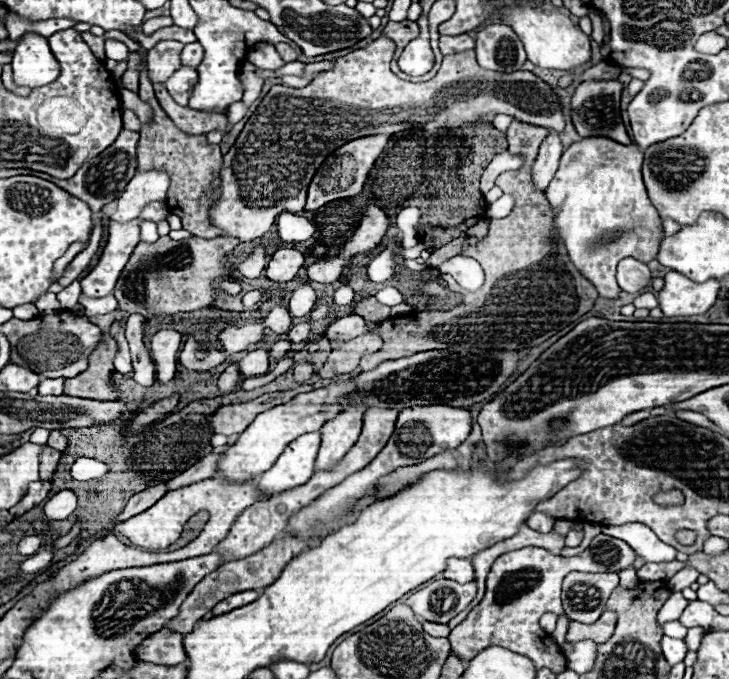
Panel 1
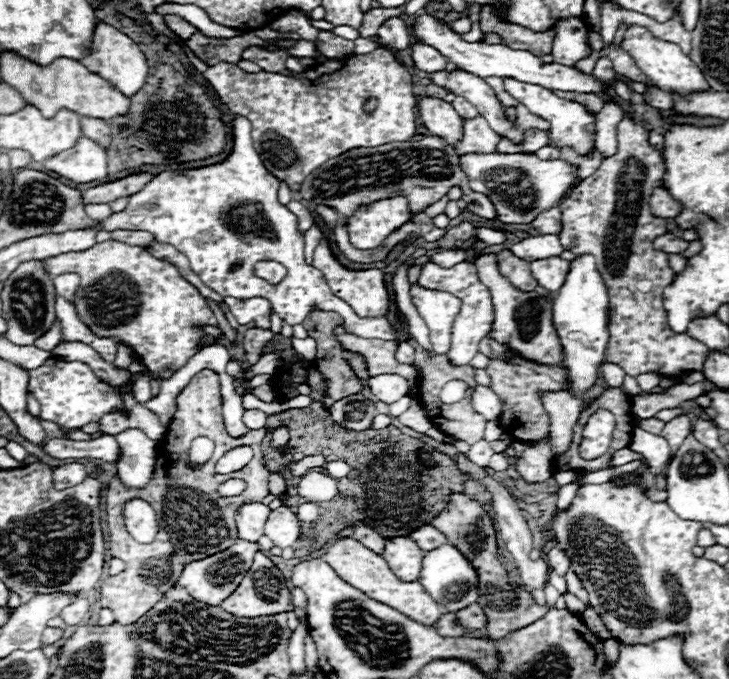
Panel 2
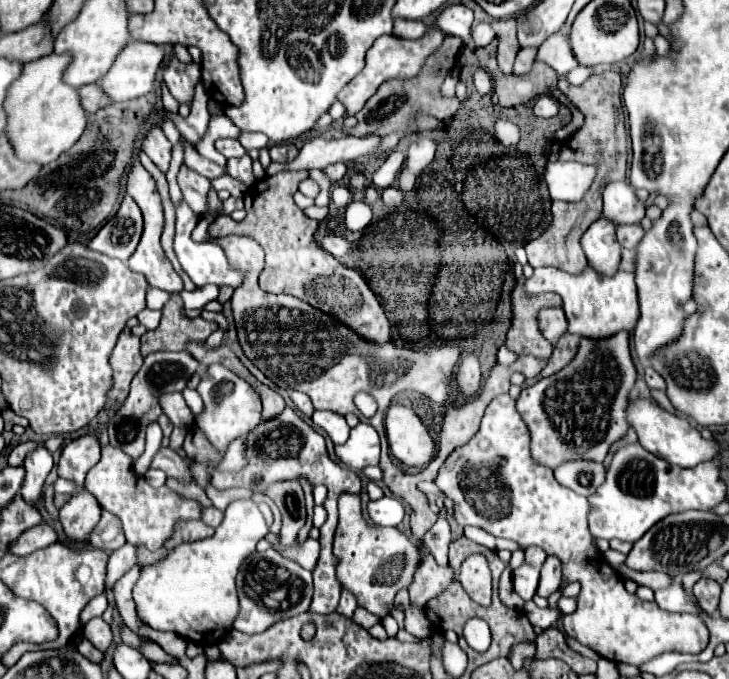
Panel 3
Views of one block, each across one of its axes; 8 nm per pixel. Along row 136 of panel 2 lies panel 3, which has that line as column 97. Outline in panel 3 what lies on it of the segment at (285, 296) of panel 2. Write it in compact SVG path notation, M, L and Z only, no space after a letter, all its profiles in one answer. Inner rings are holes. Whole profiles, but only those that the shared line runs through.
M126 194L122 198L122 204L120 204L120 210L116 212L116 216L110 218L100 228L100 232L90 240L88 248L126 262L134 254L134 250L140 242L142 228L144 228L142 212L140 212L138 204Z

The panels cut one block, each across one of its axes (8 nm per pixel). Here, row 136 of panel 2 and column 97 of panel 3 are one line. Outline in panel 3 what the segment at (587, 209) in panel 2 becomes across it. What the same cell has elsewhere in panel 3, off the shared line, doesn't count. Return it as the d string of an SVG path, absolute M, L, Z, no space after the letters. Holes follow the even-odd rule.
M92 618L84 626L84 636L102 652L106 652L112 644L112 628L102 618Z

